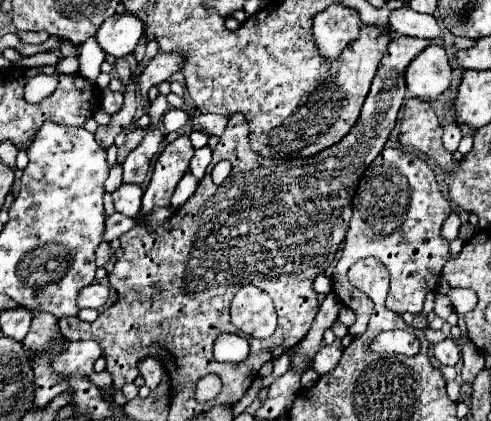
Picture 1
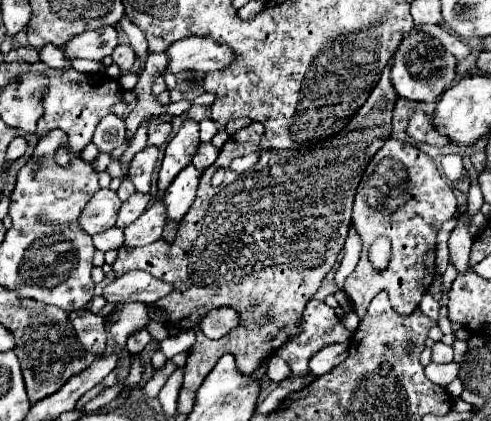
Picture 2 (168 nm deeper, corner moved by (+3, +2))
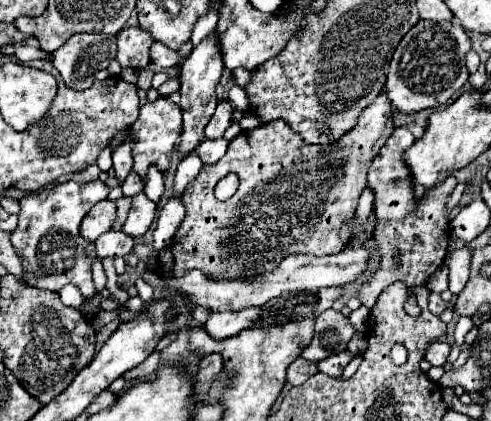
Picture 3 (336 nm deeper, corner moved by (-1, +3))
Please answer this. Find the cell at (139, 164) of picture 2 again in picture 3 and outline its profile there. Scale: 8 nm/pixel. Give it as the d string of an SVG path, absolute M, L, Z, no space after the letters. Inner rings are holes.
M150 166L150 170L148 170L144 192L146 192L146 196L148 196L152 202L160 202L160 198L162 198L162 194L164 194L164 178L162 178L162 174L156 170L156 166Z

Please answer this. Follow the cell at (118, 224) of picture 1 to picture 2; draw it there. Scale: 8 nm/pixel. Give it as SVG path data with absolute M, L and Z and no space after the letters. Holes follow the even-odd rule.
M110 227L106 231L102 231L100 235L92 235L94 247L100 251L108 251L108 249L118 249L124 243L124 233L118 227Z

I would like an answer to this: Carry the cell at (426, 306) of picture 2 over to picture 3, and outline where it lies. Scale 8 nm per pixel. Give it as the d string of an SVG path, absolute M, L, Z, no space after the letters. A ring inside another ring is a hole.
M430 294L430 312L432 314L436 314L436 316L440 316L444 310L448 310L452 304L450 302L444 302L442 298L440 298L440 294Z

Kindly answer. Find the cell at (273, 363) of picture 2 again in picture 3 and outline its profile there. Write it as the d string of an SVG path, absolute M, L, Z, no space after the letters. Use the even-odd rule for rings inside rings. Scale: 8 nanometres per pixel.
M298 358L290 364L288 368L288 384L298 386L304 384L310 376L314 376L314 372L318 372L318 366L306 358Z

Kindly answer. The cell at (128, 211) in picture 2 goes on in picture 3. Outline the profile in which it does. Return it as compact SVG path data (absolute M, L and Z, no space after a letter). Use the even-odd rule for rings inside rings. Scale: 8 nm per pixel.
M140 190L136 196L132 196L132 208L128 214L128 220L124 224L124 232L132 238L144 236L156 216L156 204L146 198L146 194Z

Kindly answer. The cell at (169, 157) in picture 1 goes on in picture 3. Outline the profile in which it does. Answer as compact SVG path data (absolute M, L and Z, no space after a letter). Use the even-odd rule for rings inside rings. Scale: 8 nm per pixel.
M210 32L194 48L190 58L180 68L180 94L182 94L180 108L182 108L182 114L184 114L184 130L182 130L182 136L180 136L182 142L178 146L178 152L182 156L186 156L188 152L196 150L198 144L204 140L204 128L210 122L210 118L212 118L212 114L216 110L216 104L218 104L216 86L220 82L222 72L224 72L222 54L218 54L218 42L214 42L214 32Z

